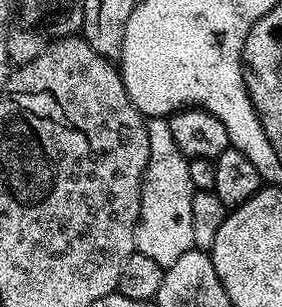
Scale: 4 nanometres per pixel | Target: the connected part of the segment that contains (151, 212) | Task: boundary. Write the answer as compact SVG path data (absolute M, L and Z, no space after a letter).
M148 118L145 126L149 154L145 174L141 180L139 219L133 243L136 252L148 255L150 259L155 259L155 263L168 267L195 247L195 230L191 220L191 199L195 190L191 183L190 158L185 157L183 151L179 151L175 135L171 135L171 127L166 118Z

